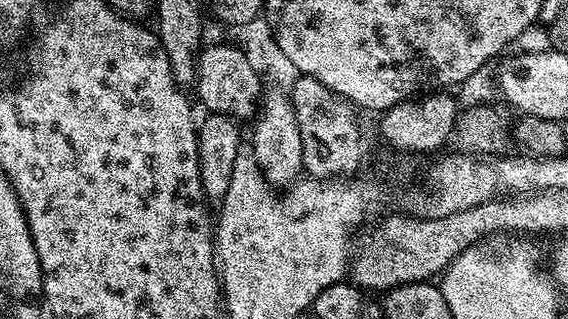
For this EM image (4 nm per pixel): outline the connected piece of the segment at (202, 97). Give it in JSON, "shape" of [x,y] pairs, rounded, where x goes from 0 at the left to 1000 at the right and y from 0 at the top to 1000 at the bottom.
{"shape":[[[371,138],[356,154],[345,207],[345,238],[340,260],[342,282],[350,285],[350,313],[364,335],[366,354],[412,367],[414,376],[428,382],[433,364],[447,367],[460,326],[460,304],[467,288],[467,263],[428,166],[426,147],[407,138]]]}

